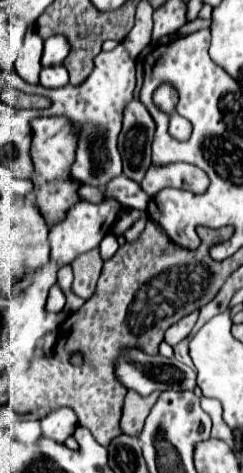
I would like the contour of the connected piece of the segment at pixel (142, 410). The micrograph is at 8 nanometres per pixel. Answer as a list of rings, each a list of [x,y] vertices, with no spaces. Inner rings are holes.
[[[128,391],[126,393],[126,401],[124,401],[124,409],[122,409],[122,419],[120,419],[120,427],[126,435],[140,435],[144,421],[150,413],[150,407],[156,403],[158,399],[158,391],[150,393],[148,397],[138,395],[136,391]]]

